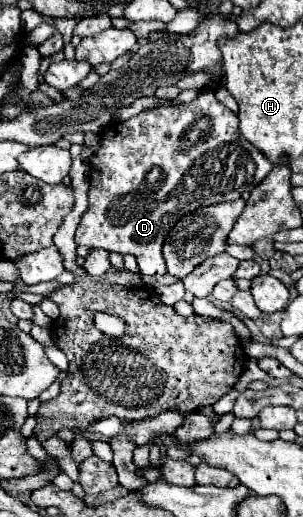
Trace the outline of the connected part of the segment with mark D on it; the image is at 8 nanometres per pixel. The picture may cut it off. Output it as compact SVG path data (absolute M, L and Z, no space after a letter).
M202 90L190 104L176 108L152 108L126 120L112 122L102 132L100 148L90 156L88 210L76 228L76 244L102 248L118 254L132 254L144 274L166 274L162 244L172 226L188 212L202 206L238 200L242 192L256 188L272 170L272 162L240 136L238 116L220 104L214 90Z

